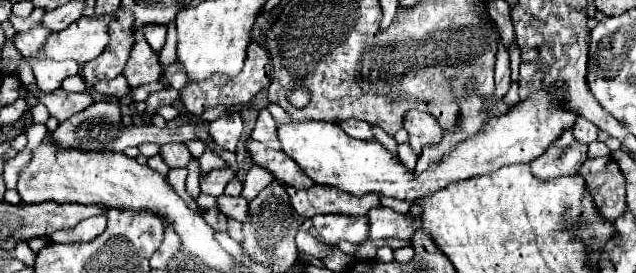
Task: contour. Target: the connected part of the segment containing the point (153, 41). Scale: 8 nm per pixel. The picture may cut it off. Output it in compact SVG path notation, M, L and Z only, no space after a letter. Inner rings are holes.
M145 26L145 30L141 30L145 40L149 42L149 46L157 52L163 48L165 44L165 26Z

